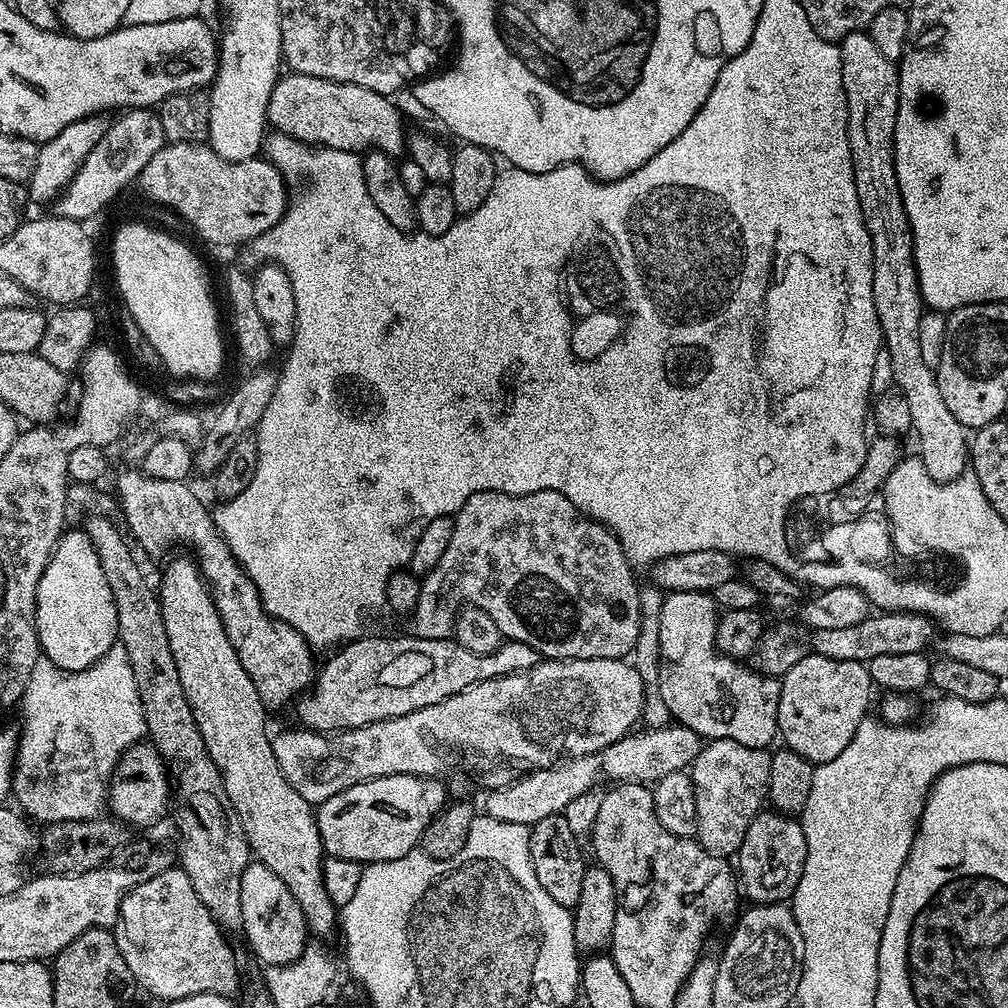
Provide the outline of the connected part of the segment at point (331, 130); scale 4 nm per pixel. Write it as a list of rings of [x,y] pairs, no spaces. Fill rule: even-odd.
[[[301,72],[281,75],[276,81],[268,103],[268,124],[275,131],[300,140],[303,144],[321,148],[346,150],[357,154],[376,149],[393,158],[399,157],[399,152],[403,153],[406,148],[406,131],[404,132],[406,120],[399,107],[389,97],[378,94],[374,90],[366,90],[366,86],[314,78]]]

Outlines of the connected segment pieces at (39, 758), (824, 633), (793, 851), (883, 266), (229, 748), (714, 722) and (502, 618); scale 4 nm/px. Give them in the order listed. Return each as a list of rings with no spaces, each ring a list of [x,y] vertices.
[[[119,642],[114,643],[102,658],[98,658],[98,662],[81,672],[56,668],[54,662],[46,658],[36,660],[34,670],[30,670],[30,682],[26,682],[23,708],[25,730],[18,736],[11,790],[14,800],[16,796],[21,804],[23,815],[33,821],[44,820],[45,825],[97,819],[105,811],[108,785],[120,757],[127,748],[141,743],[146,736],[144,715],[134,686],[134,670],[130,670],[126,650]]]
[[[880,610],[868,615],[862,622],[856,622],[854,626],[813,631],[810,648],[817,656],[834,658],[838,662],[858,662],[867,665],[870,660],[881,657],[882,654],[923,653],[932,640],[932,624],[933,621],[919,611]]]
[[[762,810],[752,819],[738,853],[738,880],[742,892],[757,904],[791,901],[806,862],[806,834],[799,819],[775,810]]]
[[[867,31],[846,34],[846,38],[839,41],[838,47],[842,58],[842,86],[848,107],[848,137],[854,166],[854,182],[874,254],[874,310],[878,310],[882,346],[890,350],[893,385],[895,391],[898,390],[904,395],[904,404],[908,407],[906,417],[911,424],[911,431],[916,431],[916,444],[920,447],[918,458],[924,463],[930,476],[947,482],[965,472],[966,463],[970,458],[970,440],[966,435],[966,429],[946,407],[946,402],[942,399],[942,390],[938,390],[935,371],[926,366],[926,362],[922,362],[918,342],[918,322],[924,317],[926,305],[920,296],[916,265],[912,262],[912,231],[898,190],[894,166],[894,126],[900,97],[900,73],[894,61],[884,57],[878,46],[874,46],[874,38],[870,38]]]
[[[191,555],[175,556],[167,561],[169,564],[164,568],[164,577],[158,587],[160,613],[166,626],[170,654],[174,654],[174,666],[178,666],[178,678],[182,682],[186,702],[190,702],[194,722],[202,734],[202,742],[214,766],[218,766],[222,774],[226,794],[242,822],[251,855],[259,863],[274,870],[274,874],[284,877],[286,890],[294,894],[308,924],[309,933],[316,938],[328,936],[337,931],[338,906],[330,902],[330,894],[326,894],[326,886],[322,882],[320,867],[324,865],[326,853],[315,824],[316,813],[310,810],[308,800],[302,798],[302,794],[298,794],[298,790],[294,790],[294,786],[290,786],[282,774],[280,760],[272,749],[272,736],[264,725],[264,703],[262,698],[258,698],[258,690],[254,690],[254,682],[250,682],[250,674],[242,670],[242,662],[238,662],[238,654],[234,654],[230,638],[226,638],[226,630],[222,626],[216,603],[212,600],[212,593],[208,591],[208,585],[200,574],[199,564]]]
[[[668,592],[662,602],[660,658],[660,694],[666,702],[666,709],[672,718],[694,730],[702,738],[708,740],[733,740],[742,742],[742,746],[767,749],[768,743],[778,736],[776,719],[778,718],[778,698],[780,697],[780,680],[762,676],[753,672],[747,663],[721,654],[713,654],[704,660],[704,640],[696,636],[696,612],[692,608],[684,608],[686,600],[683,592]]]
[[[542,490],[531,492],[525,496],[511,496],[505,492],[479,492],[471,496],[464,503],[459,512],[455,513],[452,521],[452,533],[450,534],[450,546],[446,546],[446,554],[438,558],[438,566],[430,570],[428,575],[420,580],[420,593],[417,598],[417,606],[410,616],[415,639],[418,640],[447,640],[453,635],[453,628],[457,613],[462,606],[481,608],[490,614],[494,623],[498,626],[501,635],[508,640],[517,640],[526,646],[530,646],[541,657],[549,661],[554,660],[622,660],[633,655],[633,648],[638,640],[640,608],[639,594],[641,585],[636,584],[636,576],[633,565],[626,558],[622,546],[615,534],[604,524],[591,519],[570,502],[560,492],[554,490]]]

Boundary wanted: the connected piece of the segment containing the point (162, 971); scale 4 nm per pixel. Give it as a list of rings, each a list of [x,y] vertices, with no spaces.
[[[178,866],[163,868],[158,874],[141,879],[126,893],[114,931],[133,981],[161,1002],[203,992],[231,997],[240,984],[236,956],[224,937],[225,929],[202,906],[202,898],[194,894],[190,878]]]

